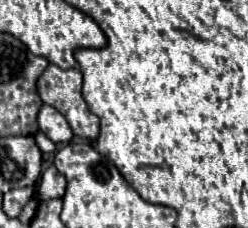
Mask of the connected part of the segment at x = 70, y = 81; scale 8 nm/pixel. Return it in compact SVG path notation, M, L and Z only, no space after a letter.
M49 63L37 79L37 93L45 105L55 107L69 121L77 137L95 139L99 135L99 117L89 111L81 95L79 69L61 69Z

